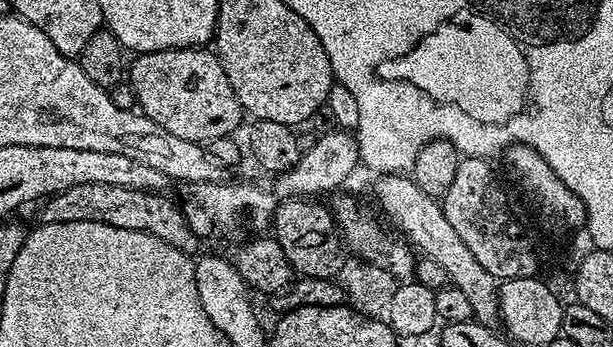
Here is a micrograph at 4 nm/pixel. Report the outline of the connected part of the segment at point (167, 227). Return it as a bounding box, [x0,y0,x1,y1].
[40,183,199,253]

